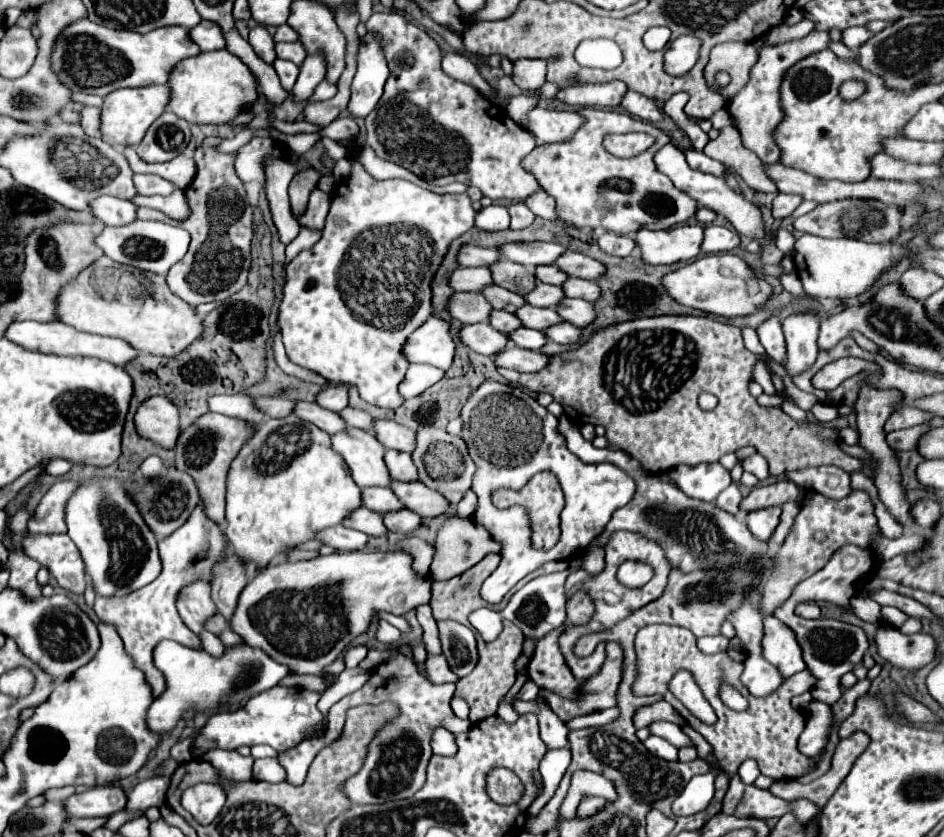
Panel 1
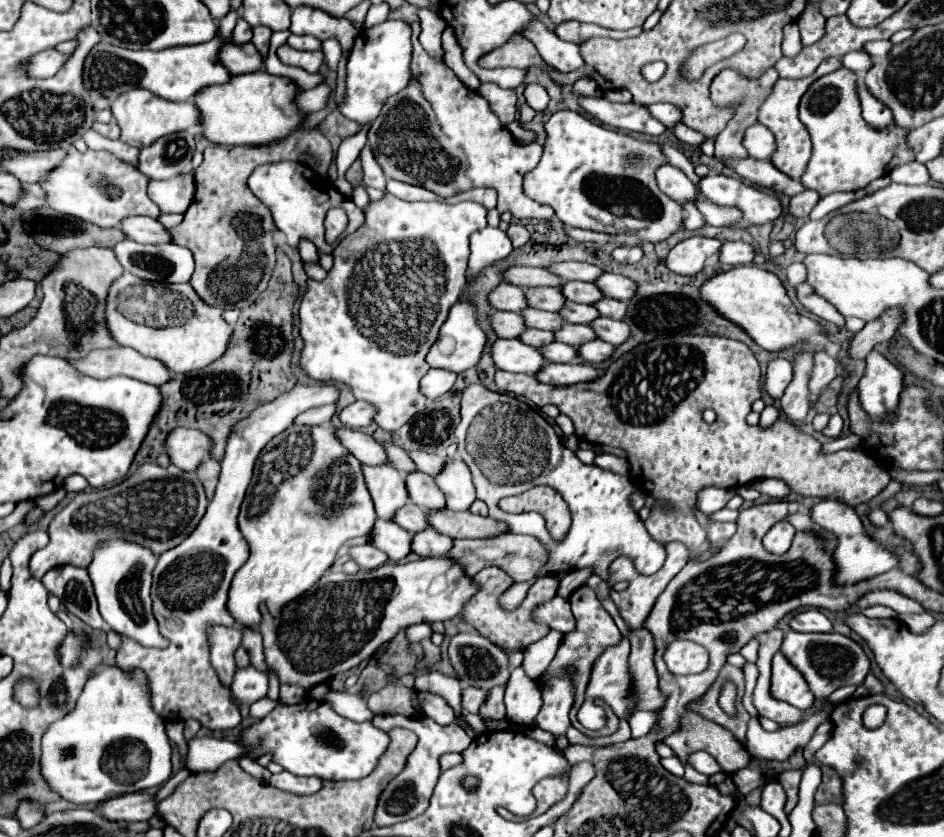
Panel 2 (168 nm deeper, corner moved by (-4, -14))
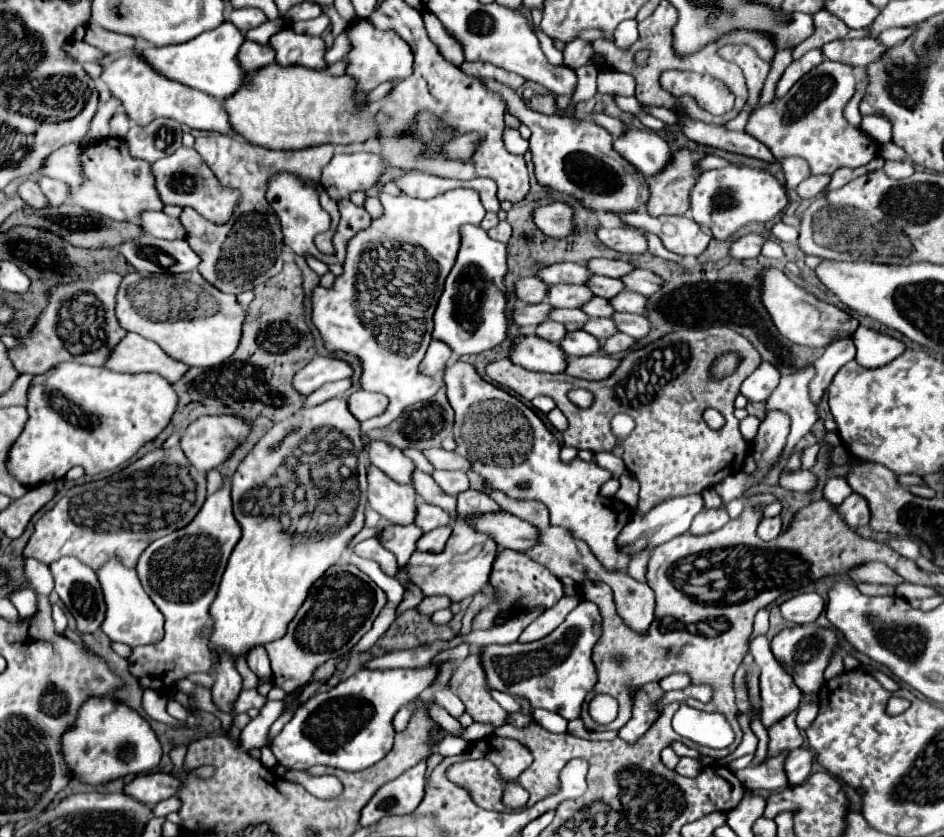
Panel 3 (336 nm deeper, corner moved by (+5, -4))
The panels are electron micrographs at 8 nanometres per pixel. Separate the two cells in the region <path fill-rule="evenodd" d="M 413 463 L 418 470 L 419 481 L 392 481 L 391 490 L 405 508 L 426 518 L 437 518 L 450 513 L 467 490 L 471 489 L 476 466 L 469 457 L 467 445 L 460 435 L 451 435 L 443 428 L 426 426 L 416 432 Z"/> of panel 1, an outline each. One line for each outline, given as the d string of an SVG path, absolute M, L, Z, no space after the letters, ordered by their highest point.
M426 426L416 432L413 463L418 470L418 478L429 489L438 490L452 507L455 507L467 490L471 489L476 466L469 457L467 445L460 435L451 435L443 428Z
M392 481L390 488L405 508L419 514L423 519L441 517L452 511L452 506L440 491L429 489L421 481Z

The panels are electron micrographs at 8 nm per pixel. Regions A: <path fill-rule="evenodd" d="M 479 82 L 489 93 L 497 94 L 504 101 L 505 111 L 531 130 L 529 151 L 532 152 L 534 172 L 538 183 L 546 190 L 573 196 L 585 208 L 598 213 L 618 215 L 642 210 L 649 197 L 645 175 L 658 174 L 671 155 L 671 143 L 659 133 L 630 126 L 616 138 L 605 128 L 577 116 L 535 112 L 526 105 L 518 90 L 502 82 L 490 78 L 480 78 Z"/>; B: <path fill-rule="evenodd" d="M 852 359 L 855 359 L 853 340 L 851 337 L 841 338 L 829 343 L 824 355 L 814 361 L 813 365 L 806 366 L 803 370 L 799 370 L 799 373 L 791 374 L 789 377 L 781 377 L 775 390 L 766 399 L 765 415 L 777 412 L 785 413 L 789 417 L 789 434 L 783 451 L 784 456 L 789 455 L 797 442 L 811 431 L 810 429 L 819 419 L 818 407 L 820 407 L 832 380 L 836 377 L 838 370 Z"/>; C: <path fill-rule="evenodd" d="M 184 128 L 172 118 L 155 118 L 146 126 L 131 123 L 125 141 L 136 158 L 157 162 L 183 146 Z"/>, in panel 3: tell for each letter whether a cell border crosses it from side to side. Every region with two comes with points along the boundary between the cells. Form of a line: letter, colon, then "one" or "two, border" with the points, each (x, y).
A: two, border (613, 137), (612, 148), (625, 161), (644, 175)
B: two, border (814, 365), (812, 377), (807, 388), (811, 402), (817, 407)
C: one

